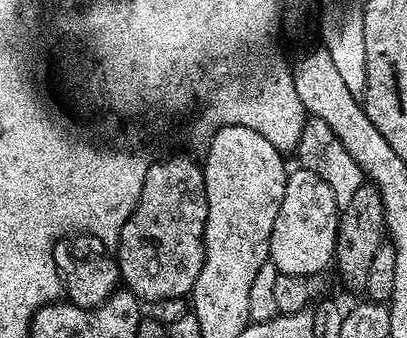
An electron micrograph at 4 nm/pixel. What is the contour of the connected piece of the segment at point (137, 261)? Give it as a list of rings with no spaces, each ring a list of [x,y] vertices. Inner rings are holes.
[[[165,157],[156,160],[145,175],[145,183],[141,187],[141,199],[133,215],[129,215],[125,227],[121,227],[119,244],[113,249],[113,256],[119,263],[122,284],[143,303],[157,299],[187,297],[197,283],[197,275],[201,275],[205,259],[203,240],[207,222],[207,196],[203,166],[191,157]]]

